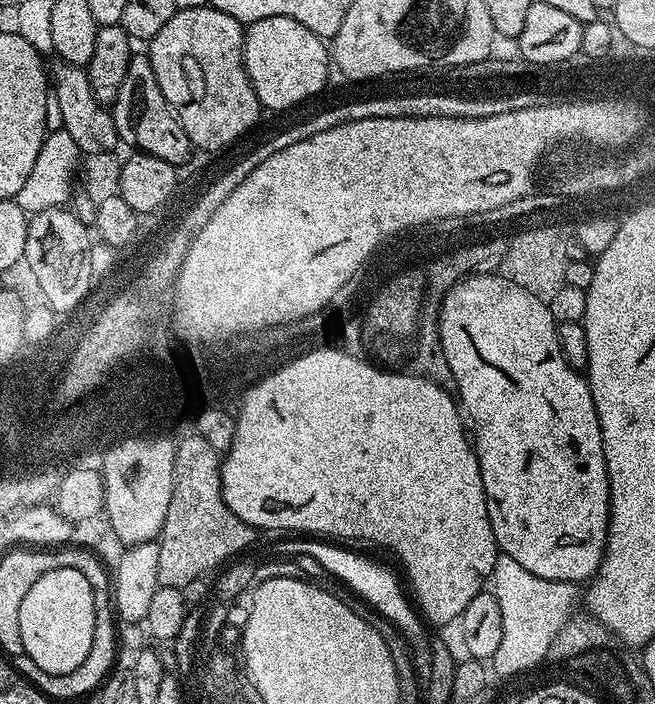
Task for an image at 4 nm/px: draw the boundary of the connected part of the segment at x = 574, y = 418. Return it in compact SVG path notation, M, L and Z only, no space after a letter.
M467 275L445 294L440 304L441 344L442 348L448 348L448 360L452 360L452 368L456 368L456 380L460 380L460 392L464 392L463 411L470 424L470 419L472 419L472 424L476 427L474 451L476 457L480 459L482 486L486 494L486 510L490 514L490 526L494 530L497 549L514 558L517 564L525 570L530 570L530 573L536 574L538 578L588 582L600 571L604 549L608 547L608 515L610 514L608 471L602 446L602 430L592 392L588 389L587 379L566 362L562 354L562 346L558 346L556 325L551 307L540 308L540 304L536 304L532 296L520 292L520 288L512 288L512 282L500 276Z

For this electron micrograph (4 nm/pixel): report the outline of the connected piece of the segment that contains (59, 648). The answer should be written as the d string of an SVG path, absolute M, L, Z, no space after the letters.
M48 568L40 575L34 586L26 590L26 598L22 598L21 634L23 655L32 659L39 671L61 676L78 670L86 654L90 654L90 642L94 638L94 594L86 577L69 568Z

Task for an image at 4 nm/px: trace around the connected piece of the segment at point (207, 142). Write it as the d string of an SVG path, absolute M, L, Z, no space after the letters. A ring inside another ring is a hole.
M211 6L194 10L178 10L152 40L147 41L146 55L150 66L154 66L154 78L162 86L166 102L180 119L182 130L190 138L193 149L205 148L216 152L227 144L232 144L243 132L252 128L252 123L262 115L260 100L254 94L254 86L244 69L245 25L240 24L230 14Z

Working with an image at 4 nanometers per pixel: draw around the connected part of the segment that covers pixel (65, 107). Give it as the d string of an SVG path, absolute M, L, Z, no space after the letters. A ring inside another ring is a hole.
M56 62L50 68L50 92L54 97L54 112L60 115L59 122L62 129L72 138L78 150L85 157L94 154L106 154L116 152L120 143L120 135L114 126L114 118L111 111L105 105L94 98L94 90L90 86L90 78L87 71L79 64L66 64Z

